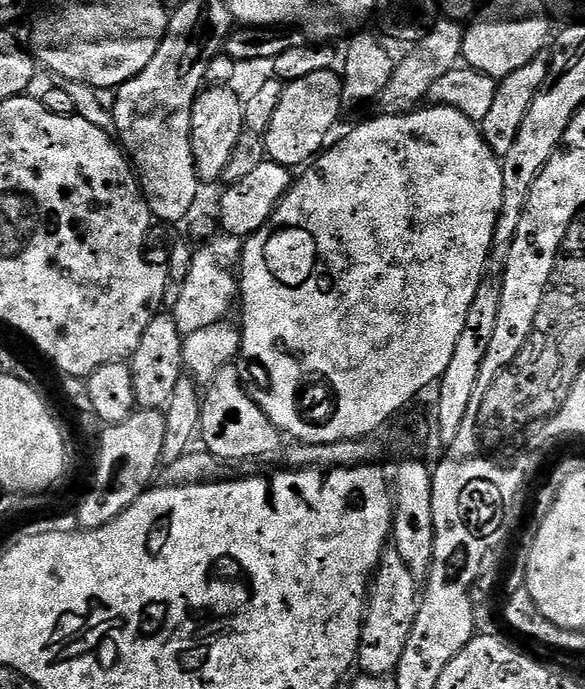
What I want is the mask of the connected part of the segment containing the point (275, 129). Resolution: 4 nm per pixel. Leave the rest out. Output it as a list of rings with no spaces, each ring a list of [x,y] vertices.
[[[335,71],[310,74],[285,83],[278,110],[274,110],[274,118],[270,118],[270,126],[263,133],[267,159],[293,170],[299,169],[299,164],[307,165],[325,147],[324,139],[331,134],[340,116],[340,107],[345,104],[344,85]]]

